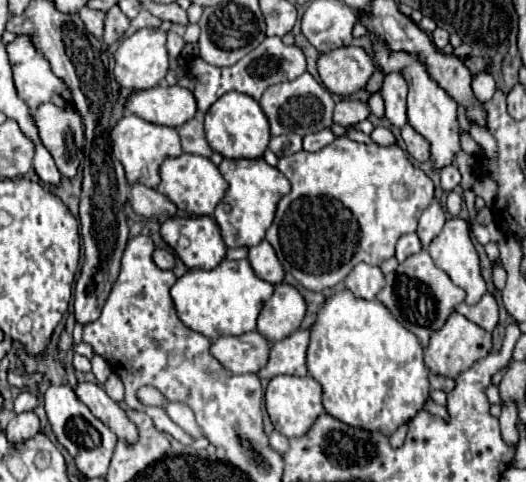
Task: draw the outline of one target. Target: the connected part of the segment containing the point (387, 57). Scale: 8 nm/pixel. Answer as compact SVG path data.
M375 44L375 64L383 68L385 74L393 70L401 70L405 74L405 80L409 84L409 96L407 96L407 120L419 132L427 142L431 144L431 158L433 158L433 168L441 172L447 164L453 164L457 154L461 152L459 144L459 122L457 122L457 102L449 98L449 94L439 88L425 72L423 64L405 52L393 52L387 44Z

